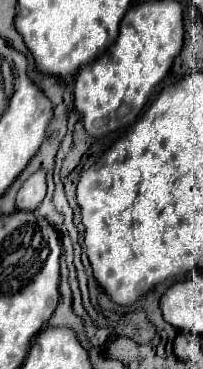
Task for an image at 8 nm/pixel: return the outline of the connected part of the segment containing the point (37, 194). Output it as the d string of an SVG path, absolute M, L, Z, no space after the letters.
M36 171L24 185L20 187L16 195L16 209L18 211L34 211L38 203L42 203L46 195L46 173Z

